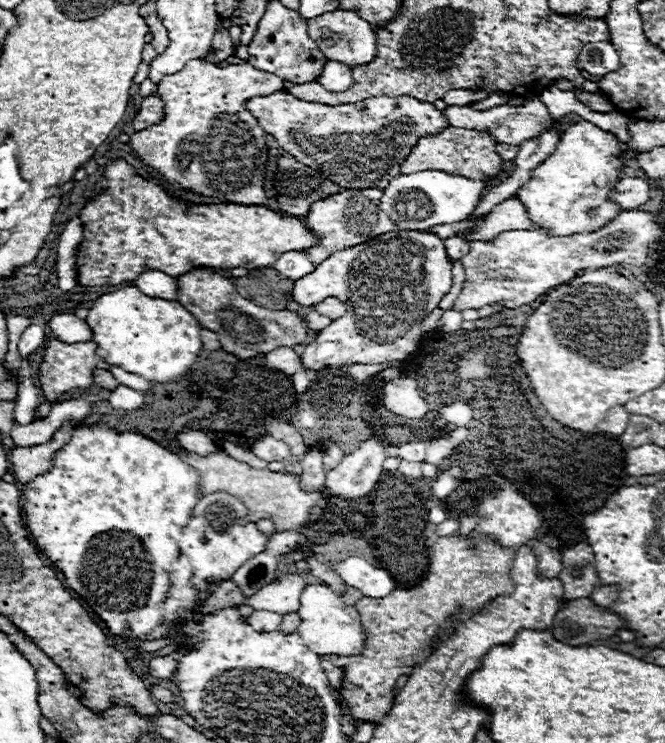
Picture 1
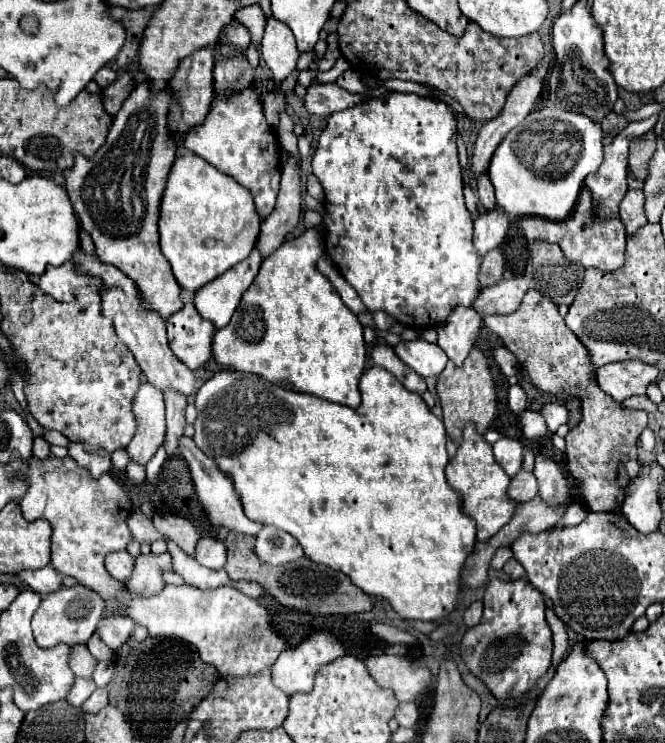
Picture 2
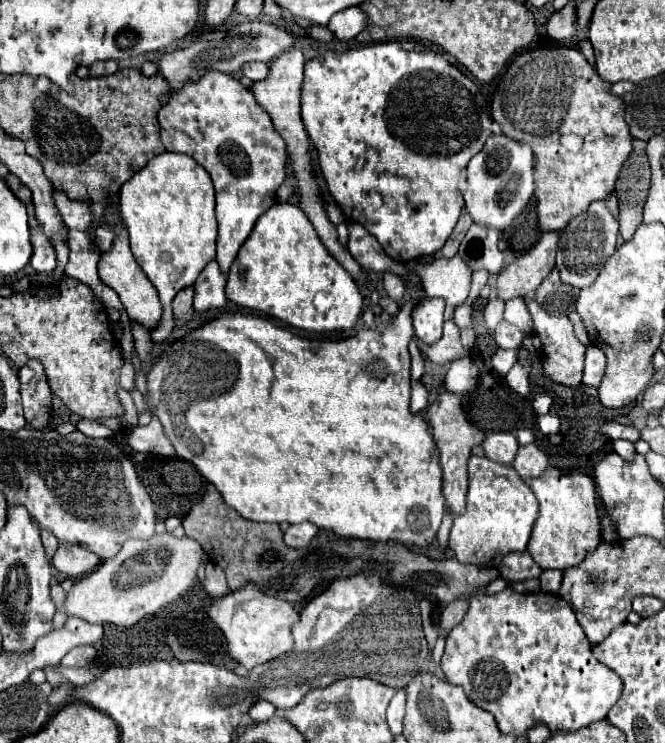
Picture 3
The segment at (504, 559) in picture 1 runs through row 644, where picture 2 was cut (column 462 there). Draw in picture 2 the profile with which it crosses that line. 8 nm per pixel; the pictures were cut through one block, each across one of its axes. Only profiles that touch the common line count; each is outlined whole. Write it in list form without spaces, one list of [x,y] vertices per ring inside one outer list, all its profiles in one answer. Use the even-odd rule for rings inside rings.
[[[474,348],[468,354],[462,366],[454,366],[452,362],[448,362],[444,372],[438,376],[436,390],[438,390],[442,410],[444,410],[446,432],[456,444],[462,442],[462,430],[466,422],[474,422],[480,434],[488,430],[490,422],[496,416],[496,388],[494,388],[494,378],[488,368],[488,360],[478,348]]]

